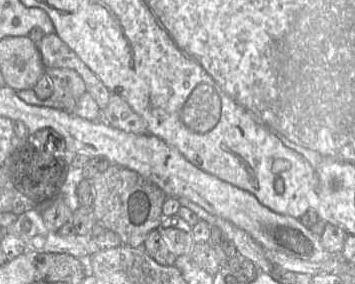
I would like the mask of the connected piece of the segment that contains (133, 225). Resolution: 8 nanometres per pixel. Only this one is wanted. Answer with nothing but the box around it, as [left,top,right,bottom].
[91,165,168,246]

